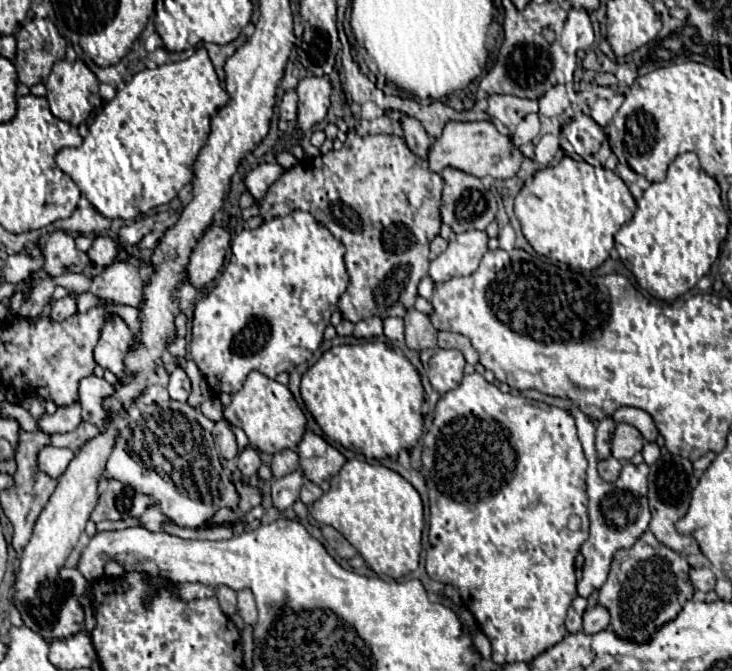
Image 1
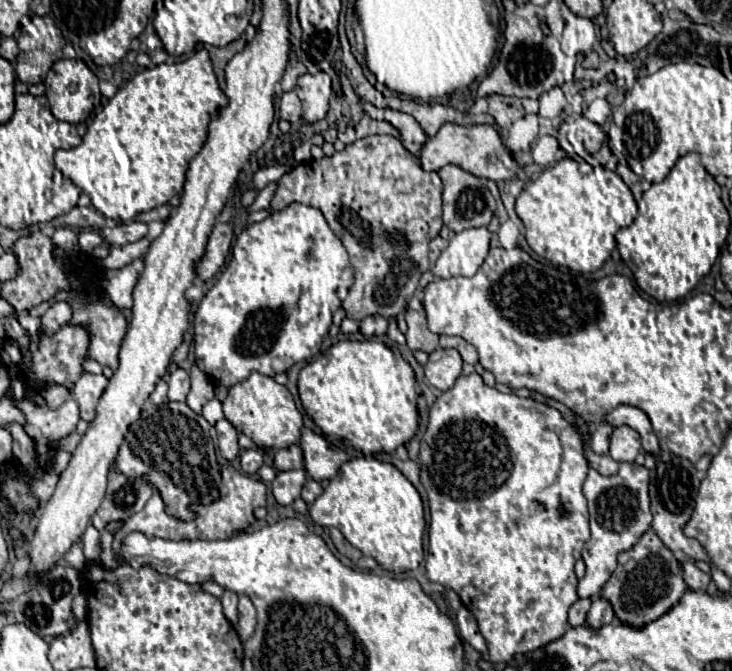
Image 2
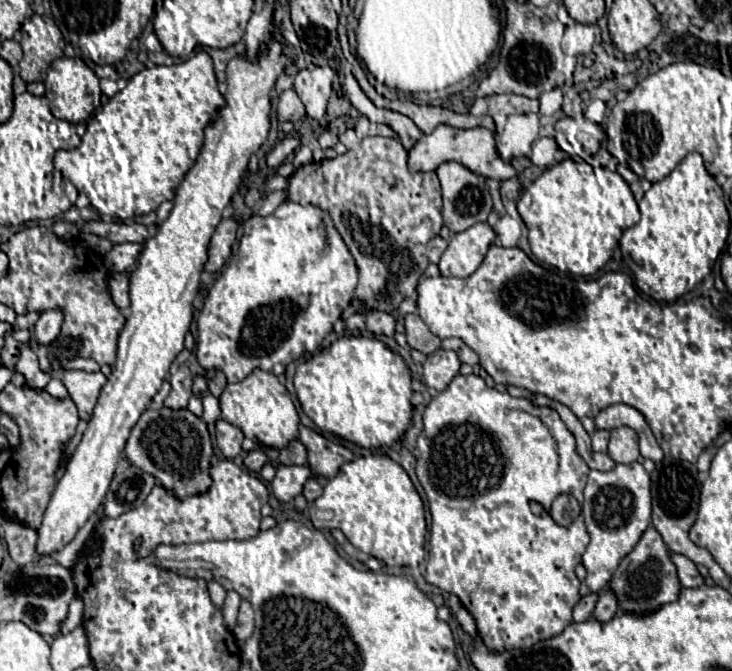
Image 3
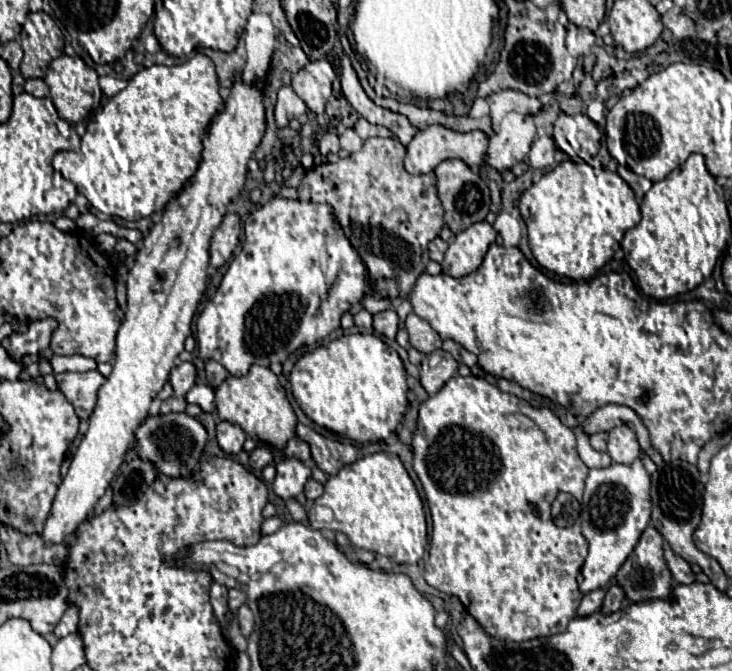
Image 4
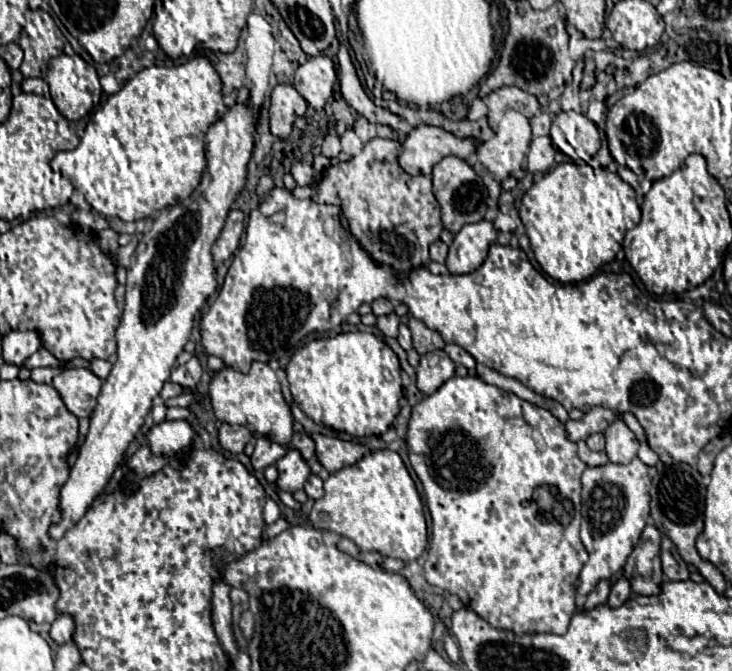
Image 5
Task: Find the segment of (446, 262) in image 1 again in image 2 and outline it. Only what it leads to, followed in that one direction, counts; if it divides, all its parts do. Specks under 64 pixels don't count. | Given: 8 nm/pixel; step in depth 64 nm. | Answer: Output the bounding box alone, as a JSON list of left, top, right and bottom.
[432,228,492,278]

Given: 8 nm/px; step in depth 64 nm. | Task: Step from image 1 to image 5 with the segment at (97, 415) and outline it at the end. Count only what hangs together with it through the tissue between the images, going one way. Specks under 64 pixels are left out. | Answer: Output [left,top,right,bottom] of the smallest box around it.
[54,368,102,418]

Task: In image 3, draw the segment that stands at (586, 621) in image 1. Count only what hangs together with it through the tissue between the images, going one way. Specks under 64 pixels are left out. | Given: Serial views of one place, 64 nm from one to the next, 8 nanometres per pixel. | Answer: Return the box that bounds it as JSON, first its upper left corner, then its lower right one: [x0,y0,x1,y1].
[592,590,618,622]

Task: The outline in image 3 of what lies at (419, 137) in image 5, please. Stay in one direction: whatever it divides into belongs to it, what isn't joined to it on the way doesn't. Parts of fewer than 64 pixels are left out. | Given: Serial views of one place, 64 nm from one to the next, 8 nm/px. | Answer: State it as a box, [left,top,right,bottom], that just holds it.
[408,124,516,180]

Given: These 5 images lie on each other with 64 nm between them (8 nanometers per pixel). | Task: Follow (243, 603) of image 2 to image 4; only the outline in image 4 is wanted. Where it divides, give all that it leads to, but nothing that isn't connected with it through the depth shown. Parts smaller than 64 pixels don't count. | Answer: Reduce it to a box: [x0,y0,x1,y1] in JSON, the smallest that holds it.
[238,604,254,638]

